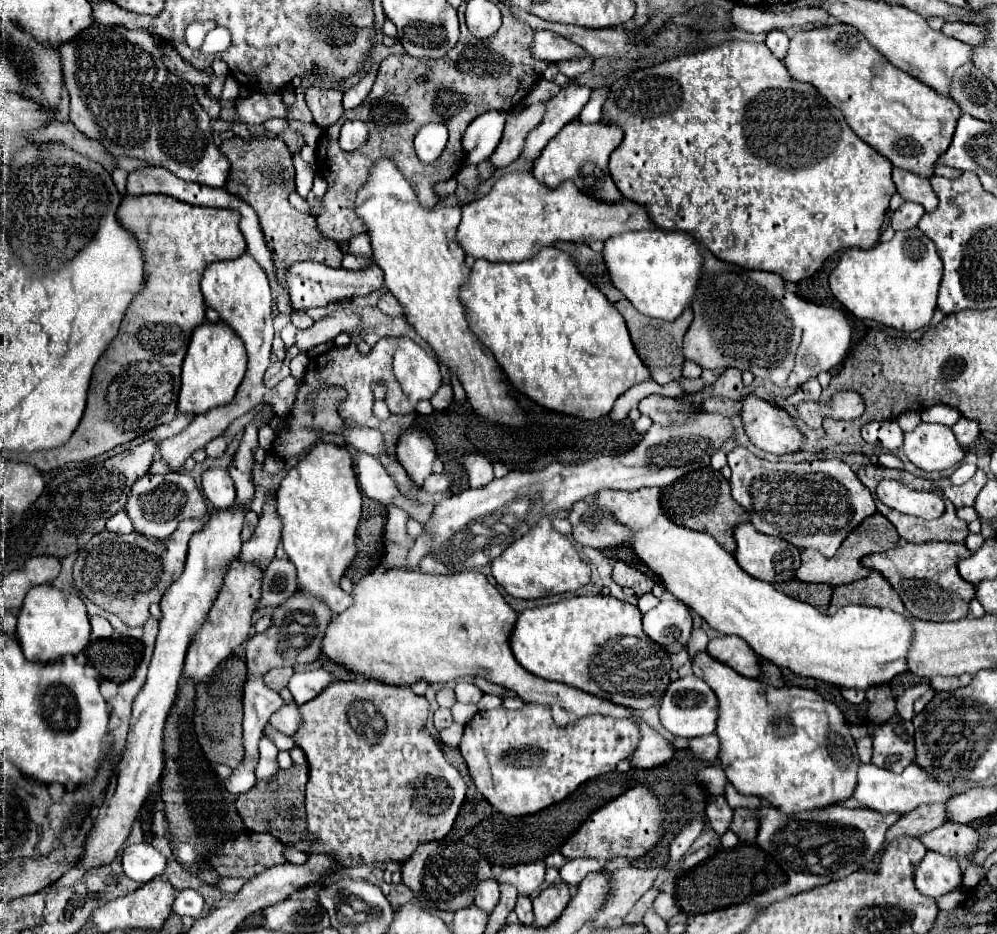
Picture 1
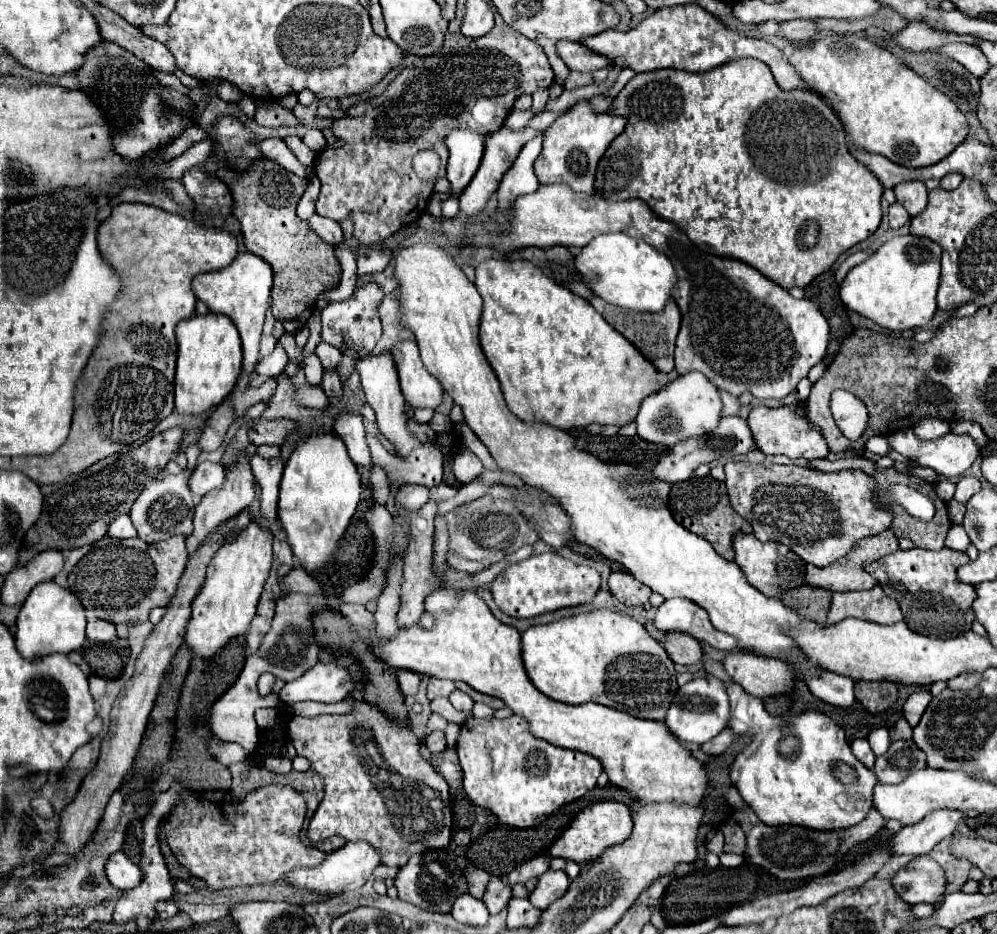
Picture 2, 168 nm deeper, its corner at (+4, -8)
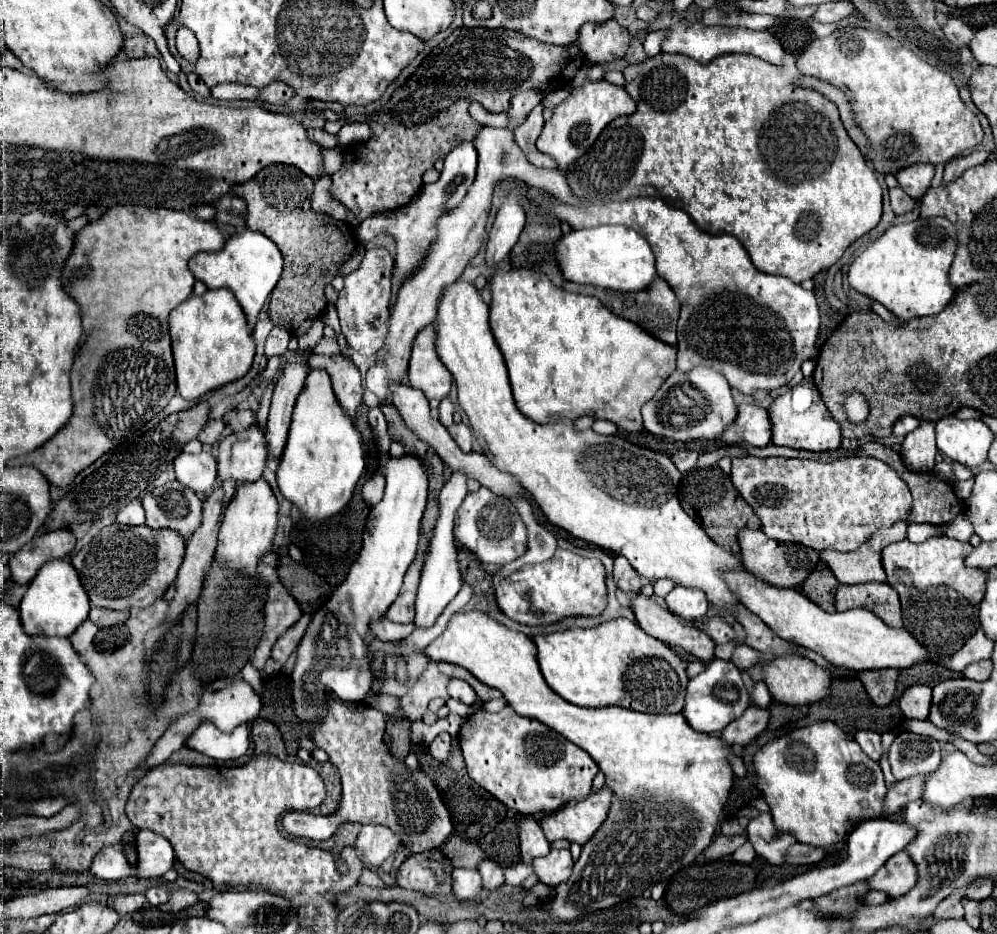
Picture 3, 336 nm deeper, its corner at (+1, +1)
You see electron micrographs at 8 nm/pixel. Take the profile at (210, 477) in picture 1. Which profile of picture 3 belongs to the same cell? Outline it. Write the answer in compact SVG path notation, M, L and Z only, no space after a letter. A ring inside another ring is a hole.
M200 451L196 455L180 453L174 459L174 473L176 473L176 481L186 485L188 489L208 493L218 477L216 459L206 451Z

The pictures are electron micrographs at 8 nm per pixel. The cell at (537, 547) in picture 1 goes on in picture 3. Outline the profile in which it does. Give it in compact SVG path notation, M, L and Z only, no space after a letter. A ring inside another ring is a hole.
M556 549L554 557L538 563L538 565L524 565L516 573L504 577L496 585L496 599L498 607L504 611L506 617L524 623L524 625L552 625L564 621L568 617L596 617L606 609L606 569L600 559L580 557L568 549Z

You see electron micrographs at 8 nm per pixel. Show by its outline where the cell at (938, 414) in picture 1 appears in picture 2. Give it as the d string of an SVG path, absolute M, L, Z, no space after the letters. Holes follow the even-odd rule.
M925 418L923 422L919 422L913 432L921 438L921 440L933 440L937 436L943 436L949 432L949 422L943 422L941 418Z

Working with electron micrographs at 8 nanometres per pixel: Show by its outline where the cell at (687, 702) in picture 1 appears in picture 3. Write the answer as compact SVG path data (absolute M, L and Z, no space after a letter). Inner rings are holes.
M714 657L708 663L706 671L690 679L688 689L686 689L686 705L682 713L694 731L720 733L728 723L738 719L748 705L750 705L750 693L744 687L736 665L732 661L722 661Z

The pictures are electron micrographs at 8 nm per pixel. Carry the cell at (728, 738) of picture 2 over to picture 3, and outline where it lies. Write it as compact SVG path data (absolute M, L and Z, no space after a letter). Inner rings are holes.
M750 705L742 717L732 721L720 733L720 737L728 745L748 745L768 727L768 721L770 721L770 709L756 709L754 705Z

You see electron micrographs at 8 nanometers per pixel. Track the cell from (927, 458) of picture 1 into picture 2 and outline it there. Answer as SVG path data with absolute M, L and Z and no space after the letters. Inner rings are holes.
M911 428L907 430L899 430L895 434L889 436L889 442L893 446L893 450L897 450L899 454L903 454L909 462L915 462L917 466L923 466L923 468L933 468L939 476L945 476L945 478L955 478L955 476L961 476L965 470L971 468L971 464L977 460L979 456L979 446L971 440L971 436L957 436L953 432L945 434L945 436L939 436L935 440L919 440Z

